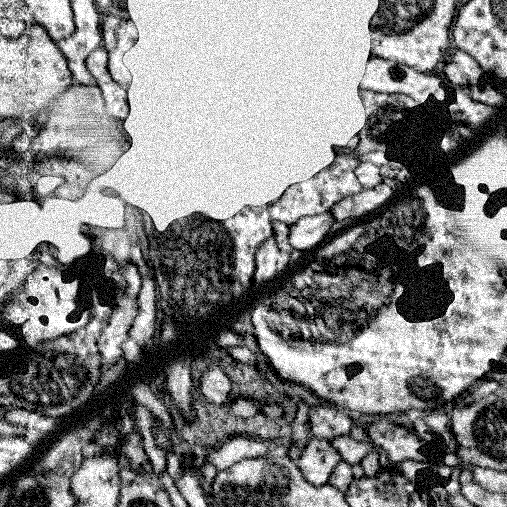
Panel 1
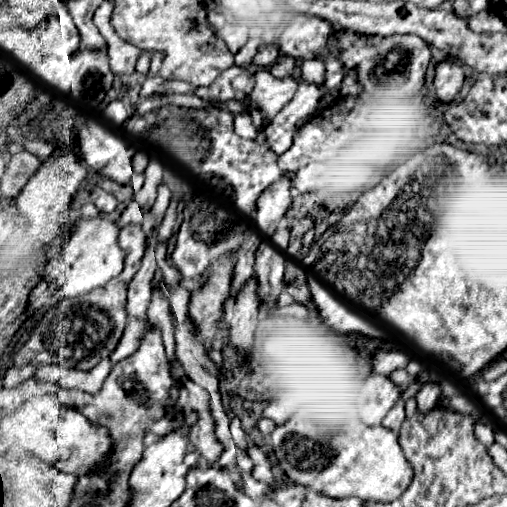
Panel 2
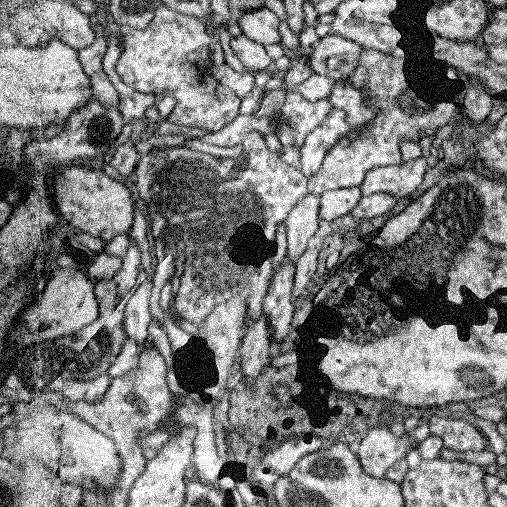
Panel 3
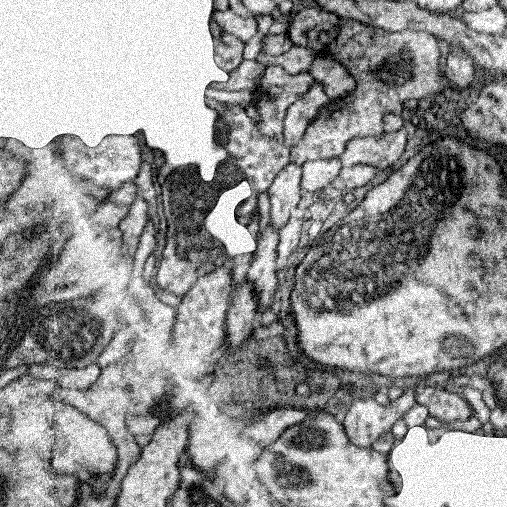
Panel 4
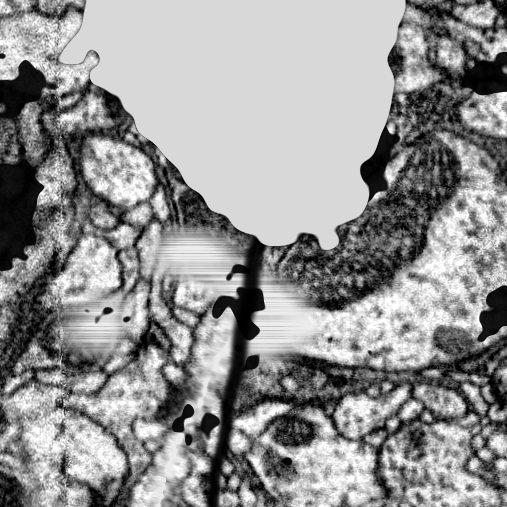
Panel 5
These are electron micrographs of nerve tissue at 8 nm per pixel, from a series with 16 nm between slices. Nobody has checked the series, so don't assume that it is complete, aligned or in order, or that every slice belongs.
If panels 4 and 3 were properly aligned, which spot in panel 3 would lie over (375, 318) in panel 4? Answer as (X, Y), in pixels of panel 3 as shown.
(391, 348)

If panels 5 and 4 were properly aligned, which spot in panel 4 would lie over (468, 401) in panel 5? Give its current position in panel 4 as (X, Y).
(470, 405)

